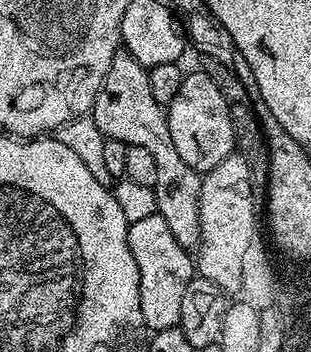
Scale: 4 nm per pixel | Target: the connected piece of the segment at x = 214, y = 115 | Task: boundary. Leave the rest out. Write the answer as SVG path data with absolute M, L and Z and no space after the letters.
M188 74L183 76L180 91L176 91L176 99L166 109L168 131L172 135L172 143L176 151L188 167L197 173L206 174L220 162L235 152L232 135L231 104L221 95L220 88L204 74Z

